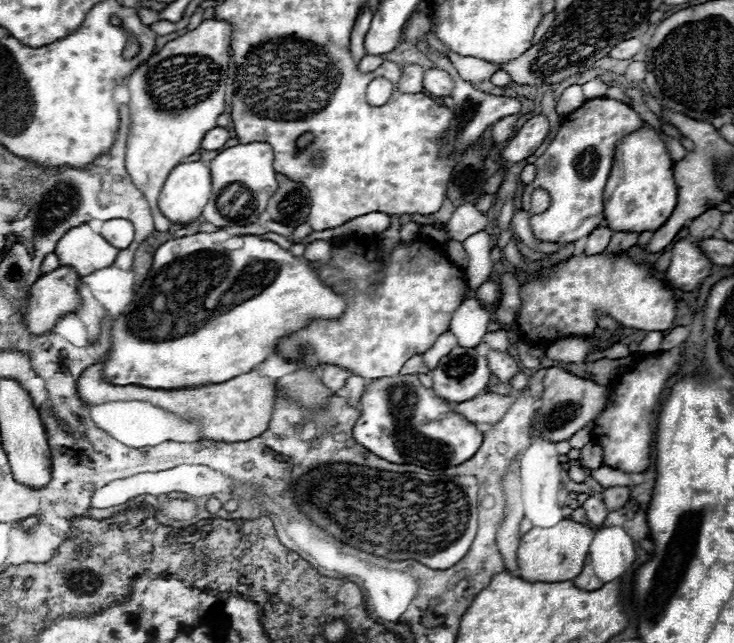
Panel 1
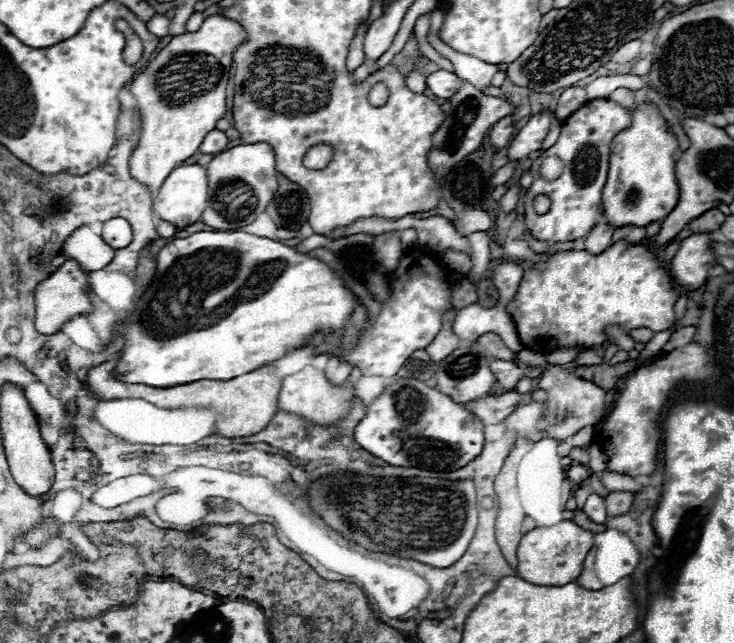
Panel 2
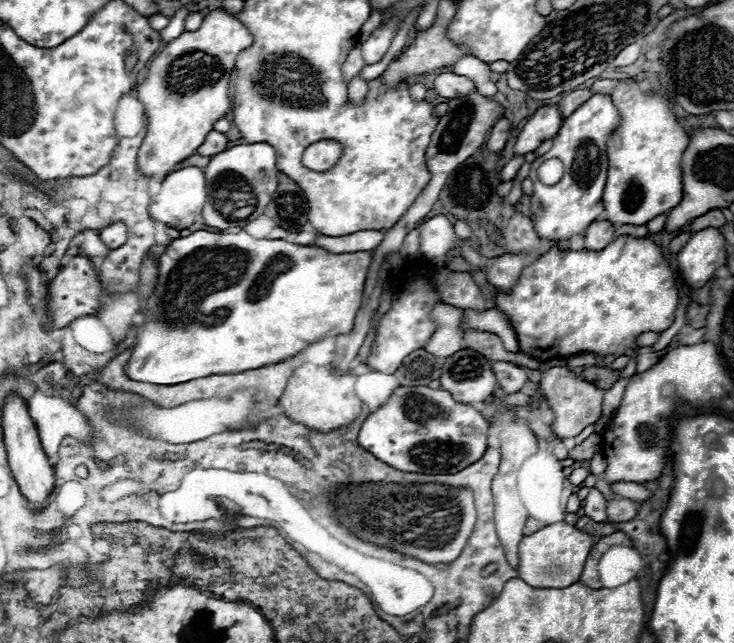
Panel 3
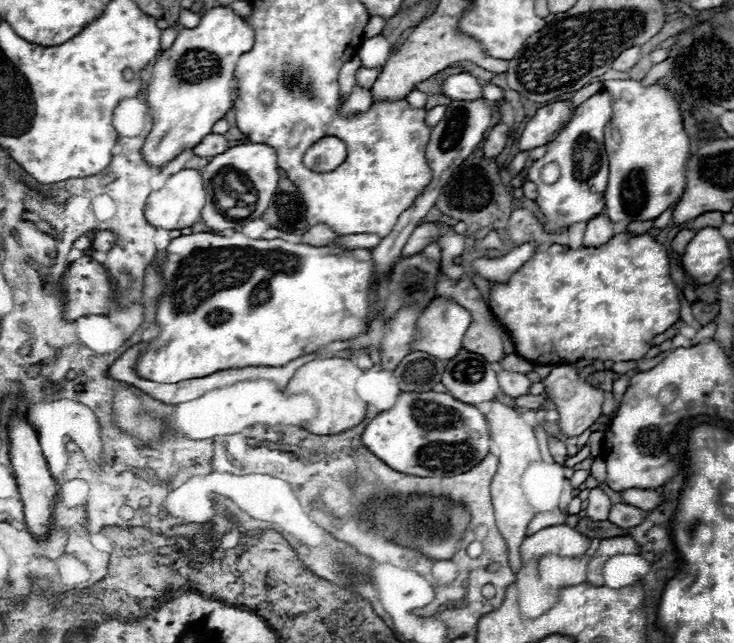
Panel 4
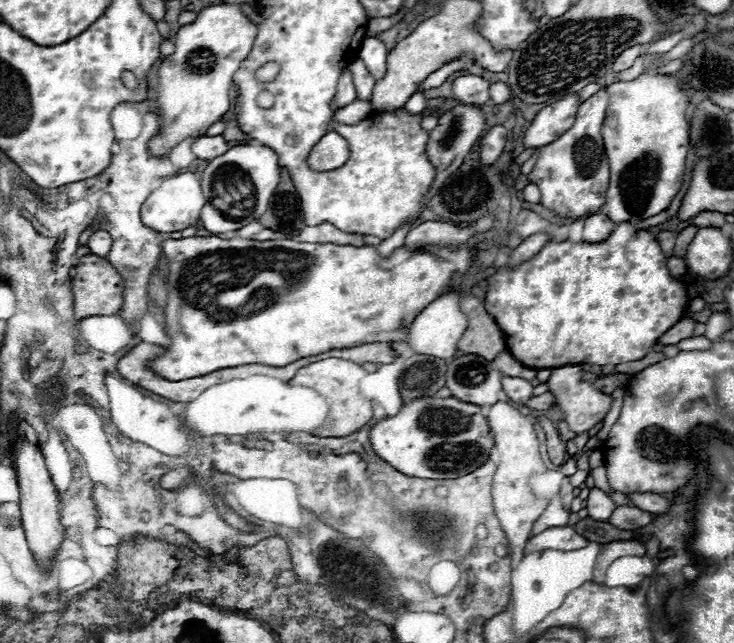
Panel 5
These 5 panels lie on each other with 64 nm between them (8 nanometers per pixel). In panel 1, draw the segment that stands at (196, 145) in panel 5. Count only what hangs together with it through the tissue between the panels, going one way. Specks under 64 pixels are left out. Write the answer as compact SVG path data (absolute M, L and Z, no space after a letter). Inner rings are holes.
M214 128L214 130L210 130L210 132L204 136L204 140L202 140L202 150L220 150L220 148L226 144L228 138L230 138L230 136L228 136L228 130L226 130L226 128Z

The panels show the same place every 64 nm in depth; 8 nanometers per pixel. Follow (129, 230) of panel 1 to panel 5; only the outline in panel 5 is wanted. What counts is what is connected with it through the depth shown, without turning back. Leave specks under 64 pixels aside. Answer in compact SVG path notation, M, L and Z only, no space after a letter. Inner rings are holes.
M104 230L94 232L88 240L88 248L92 254L108 254L110 246L112 246L112 240L110 240L108 232L104 232Z

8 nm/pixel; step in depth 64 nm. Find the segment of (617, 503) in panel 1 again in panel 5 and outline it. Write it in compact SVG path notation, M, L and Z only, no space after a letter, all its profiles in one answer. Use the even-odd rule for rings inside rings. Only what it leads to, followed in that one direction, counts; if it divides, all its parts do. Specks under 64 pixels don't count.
M618 506L610 516L610 524L614 524L616 528L622 528L622 530L638 530L638 528L650 524L652 520L654 520L654 514L634 508L634 506Z

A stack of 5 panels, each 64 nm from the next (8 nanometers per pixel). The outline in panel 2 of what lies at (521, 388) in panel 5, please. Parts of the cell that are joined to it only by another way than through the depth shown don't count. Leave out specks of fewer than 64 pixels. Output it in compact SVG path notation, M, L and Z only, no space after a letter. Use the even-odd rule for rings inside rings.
M492 360L492 362L490 362L490 368L492 368L496 380L500 382L500 386L502 386L504 390L508 390L508 392L514 390L516 384L518 384L518 380L524 378L524 370L522 370L522 366L514 364L514 362Z

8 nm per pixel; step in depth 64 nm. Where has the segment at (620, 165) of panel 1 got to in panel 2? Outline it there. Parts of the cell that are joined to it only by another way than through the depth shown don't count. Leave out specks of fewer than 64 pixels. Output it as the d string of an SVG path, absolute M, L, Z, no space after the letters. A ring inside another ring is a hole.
M618 88L610 96L616 104L626 108L632 116L632 124L618 132L610 142L610 170L602 192L604 216L610 226L648 226L654 220L666 218L678 204L680 188L676 180L676 160L674 154L680 150L676 134L662 116L660 108L648 100L640 106L634 102L634 92L628 88Z

